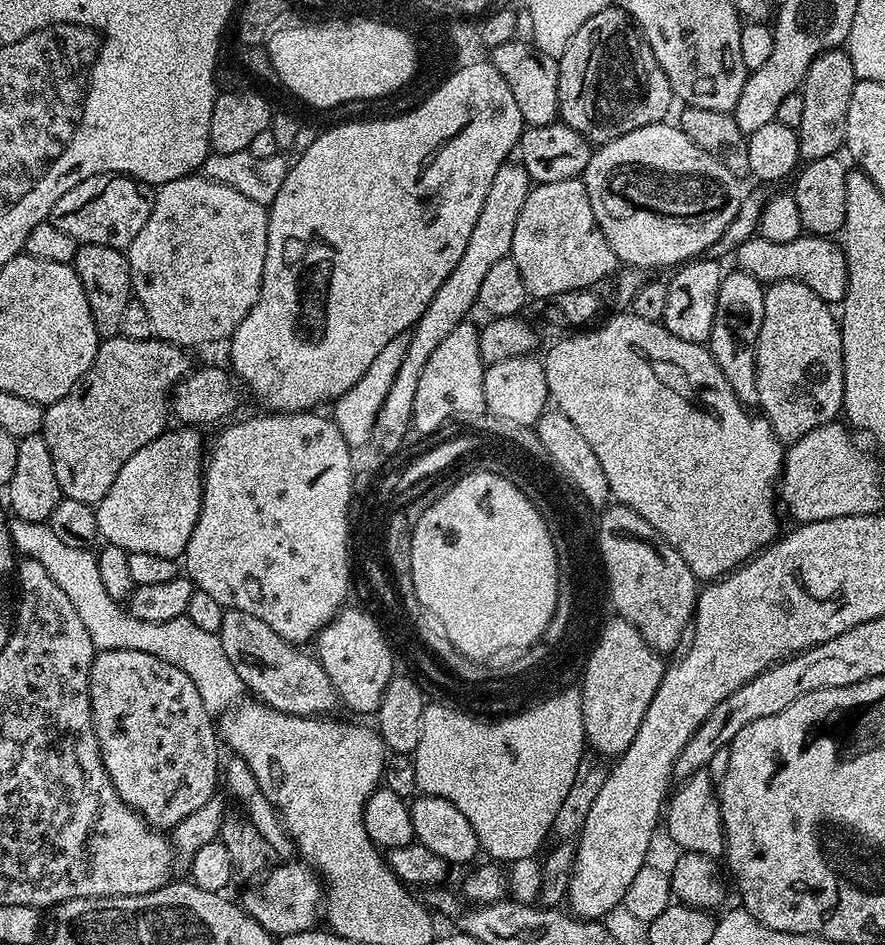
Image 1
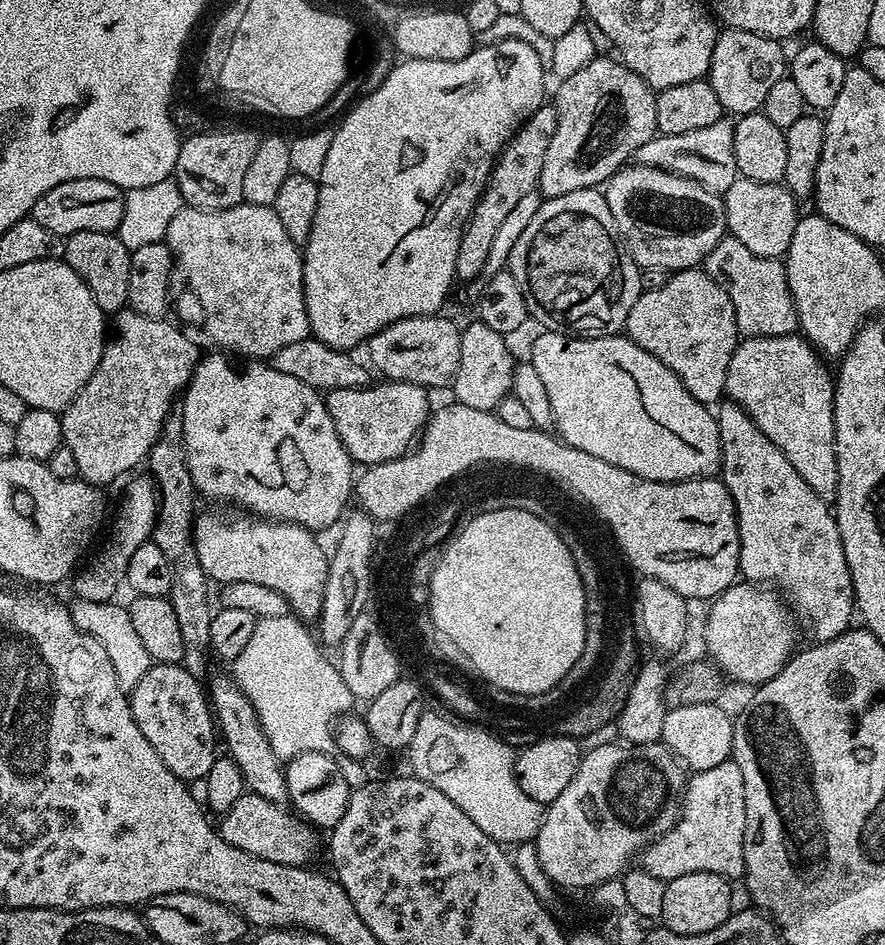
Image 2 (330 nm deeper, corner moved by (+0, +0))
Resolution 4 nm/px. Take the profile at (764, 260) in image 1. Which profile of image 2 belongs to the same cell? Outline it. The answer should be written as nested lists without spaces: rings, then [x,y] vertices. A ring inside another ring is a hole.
[[[726,234],[720,239],[718,246],[714,246],[714,250],[710,250],[708,257],[702,261],[702,267],[710,278],[714,278],[714,282],[718,282],[724,287],[726,294],[730,294],[730,302],[734,302],[737,333],[743,334],[745,337],[785,336],[797,331],[798,311],[792,297],[792,290],[788,285],[788,272],[777,257],[754,254],[750,250],[746,250],[746,246],[742,246],[742,242],[738,242],[738,238]]]

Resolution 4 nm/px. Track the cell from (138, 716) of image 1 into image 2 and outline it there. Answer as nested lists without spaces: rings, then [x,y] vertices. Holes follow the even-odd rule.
[[[153,663],[132,687],[130,705],[138,730],[142,730],[146,742],[154,746],[154,754],[162,758],[164,765],[181,782],[207,776],[218,757],[218,728],[214,723],[214,712],[205,685],[192,677],[187,668],[179,663]]]

